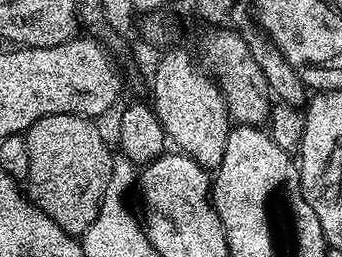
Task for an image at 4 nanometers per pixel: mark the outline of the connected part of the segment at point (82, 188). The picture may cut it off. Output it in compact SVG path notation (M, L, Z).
M60 113L39 119L23 134L27 156L31 159L27 178L29 200L52 221L59 223L63 231L78 239L85 234L87 227L91 227L91 223L95 223L115 160L115 153L109 150L104 135L93 125L96 124L90 118Z

